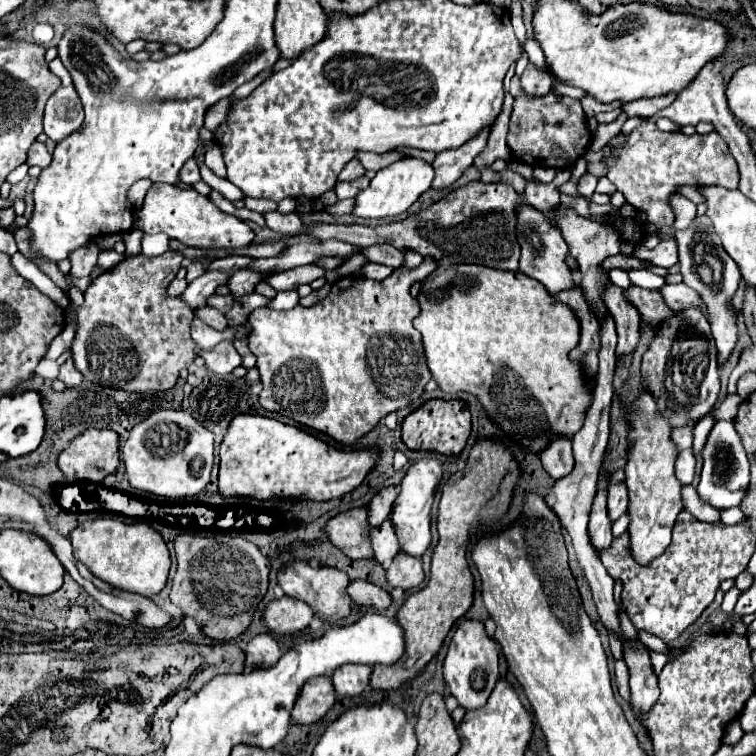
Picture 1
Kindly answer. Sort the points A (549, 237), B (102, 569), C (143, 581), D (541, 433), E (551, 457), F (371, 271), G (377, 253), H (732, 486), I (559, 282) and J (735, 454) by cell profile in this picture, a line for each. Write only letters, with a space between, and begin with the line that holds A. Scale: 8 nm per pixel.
A I
B C
D
E
F
G
H J

